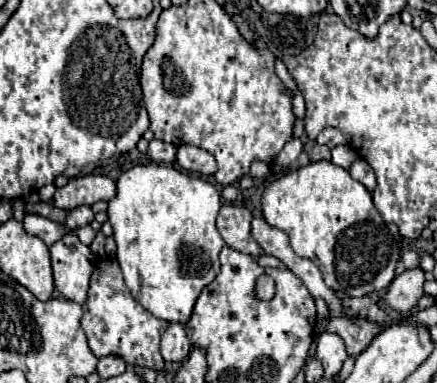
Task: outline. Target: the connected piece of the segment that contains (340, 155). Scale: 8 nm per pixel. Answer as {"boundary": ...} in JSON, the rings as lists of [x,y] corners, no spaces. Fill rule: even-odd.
{"boundary":[[[343,144],[343,146],[335,146],[333,150],[333,164],[337,164],[337,166],[341,166],[341,168],[349,168],[351,166],[351,162],[357,158],[357,154],[355,154],[355,150],[351,148],[351,146],[347,146],[347,144]]]}

